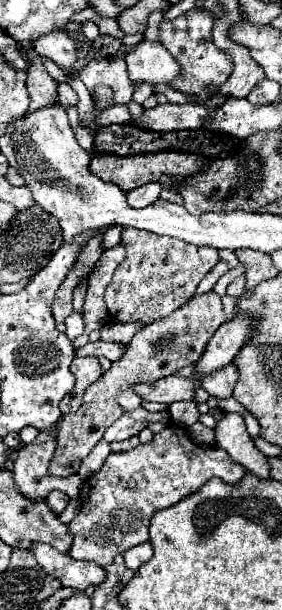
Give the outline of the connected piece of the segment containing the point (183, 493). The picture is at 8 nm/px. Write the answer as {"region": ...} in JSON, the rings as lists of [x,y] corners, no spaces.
{"region":[[[169,423],[155,433],[151,443],[141,443],[131,451],[111,453],[101,471],[85,479],[79,495],[81,511],[69,523],[69,533],[73,535],[69,555],[107,567],[129,547],[149,541],[149,521],[155,511],[179,503],[213,477],[237,485],[245,475],[247,469],[229,459],[225,451],[219,447],[199,447],[185,427]]]}

